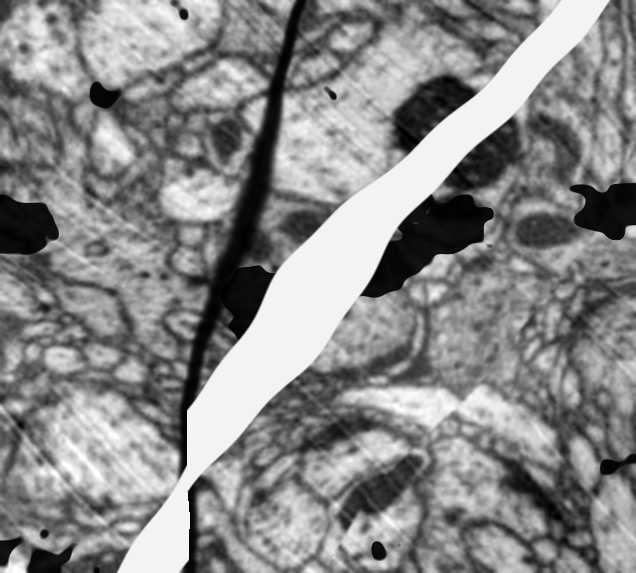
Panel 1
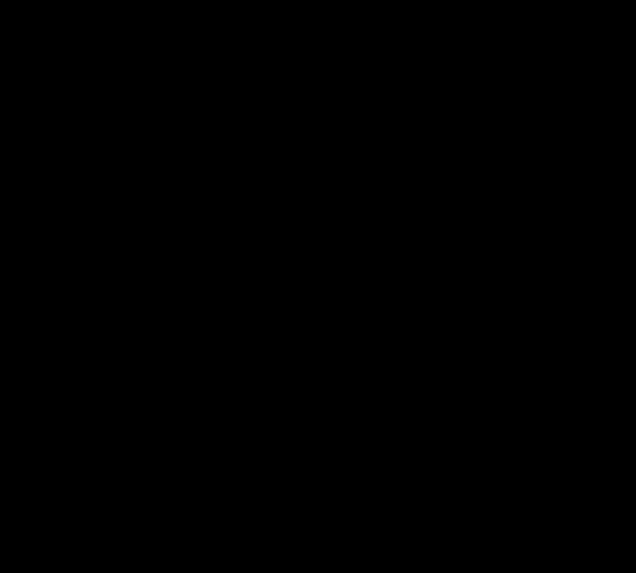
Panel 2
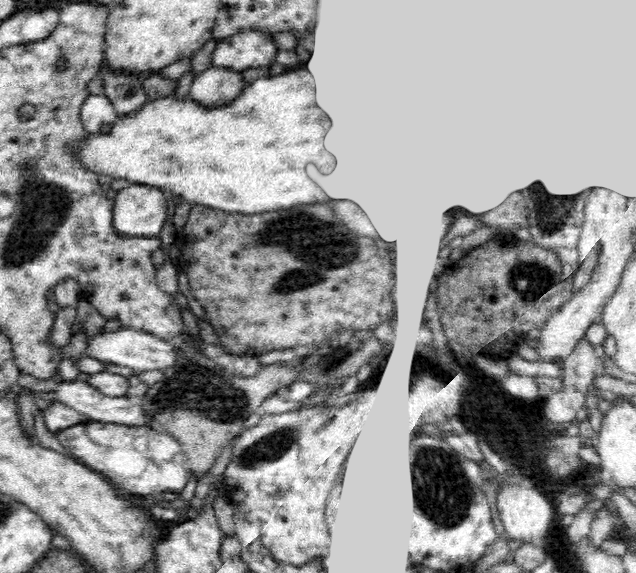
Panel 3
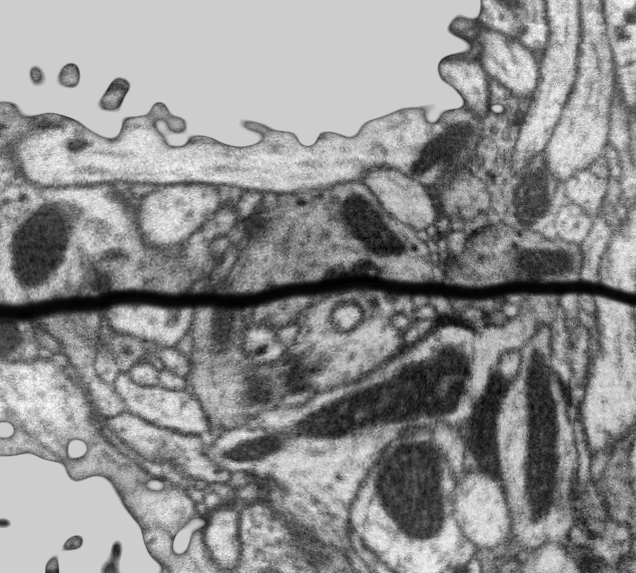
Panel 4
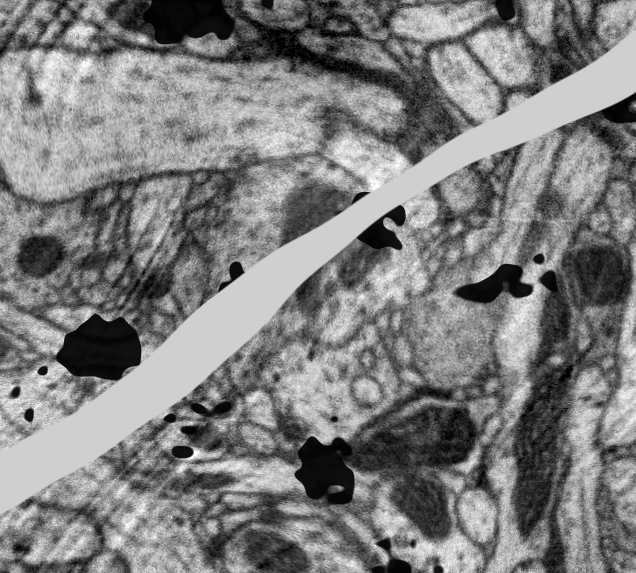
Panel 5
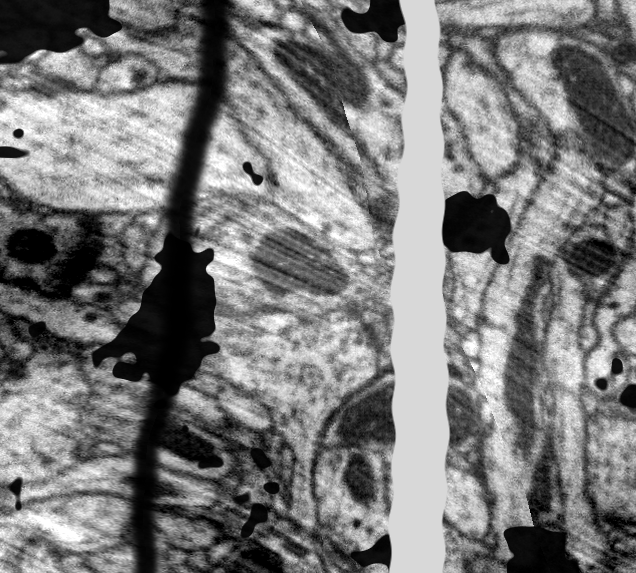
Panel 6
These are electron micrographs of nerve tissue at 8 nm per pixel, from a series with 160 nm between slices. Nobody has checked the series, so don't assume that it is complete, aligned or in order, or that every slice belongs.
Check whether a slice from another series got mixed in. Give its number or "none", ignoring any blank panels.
none

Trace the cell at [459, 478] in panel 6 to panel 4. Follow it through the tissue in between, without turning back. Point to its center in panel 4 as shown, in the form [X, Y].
[481, 505]

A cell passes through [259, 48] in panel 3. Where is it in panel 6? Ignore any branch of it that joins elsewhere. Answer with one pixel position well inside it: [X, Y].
[259, 7]

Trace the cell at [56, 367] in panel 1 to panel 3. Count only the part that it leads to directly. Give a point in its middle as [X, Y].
[117, 411]

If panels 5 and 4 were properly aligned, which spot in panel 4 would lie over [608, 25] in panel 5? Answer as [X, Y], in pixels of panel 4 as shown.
[635, 68]

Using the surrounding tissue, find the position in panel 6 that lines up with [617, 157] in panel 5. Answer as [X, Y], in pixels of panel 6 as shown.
[613, 146]

